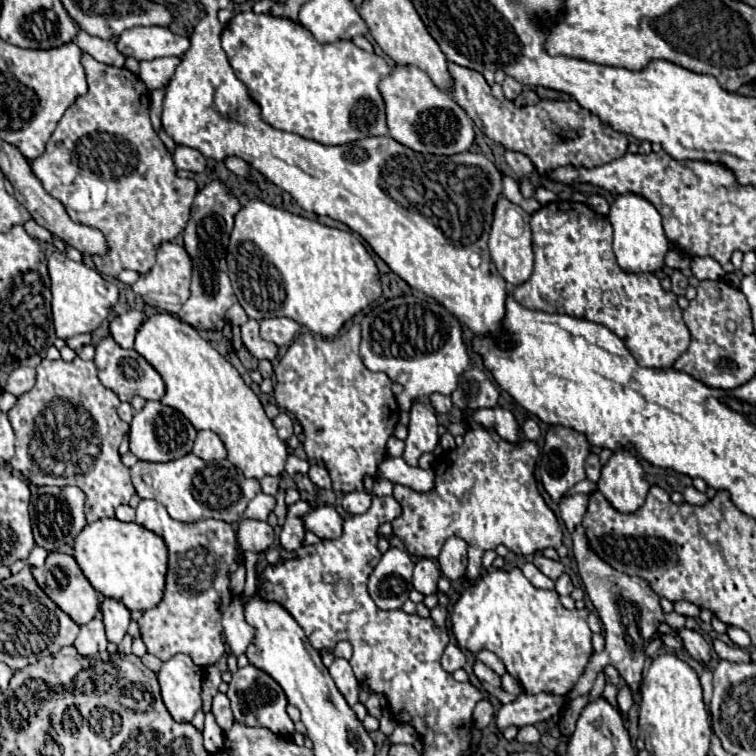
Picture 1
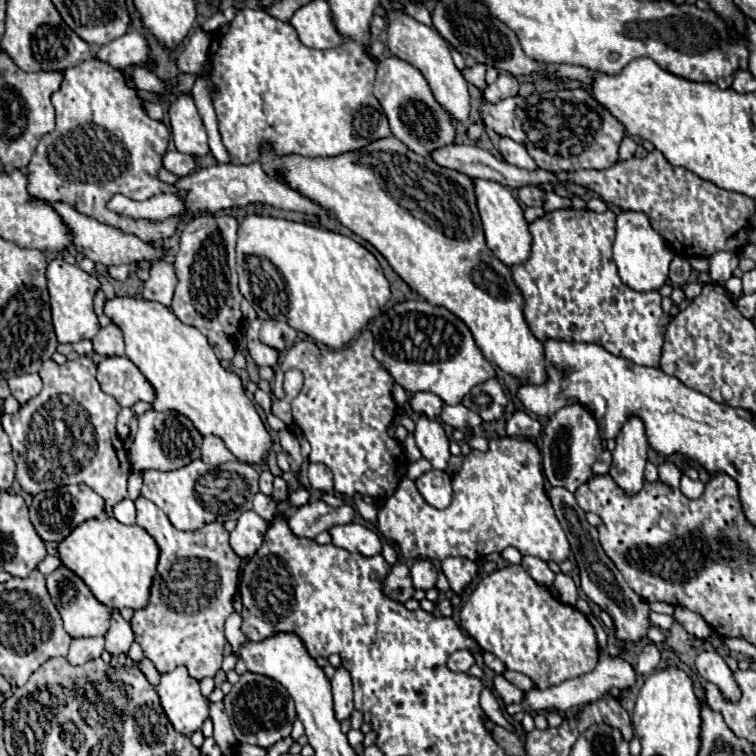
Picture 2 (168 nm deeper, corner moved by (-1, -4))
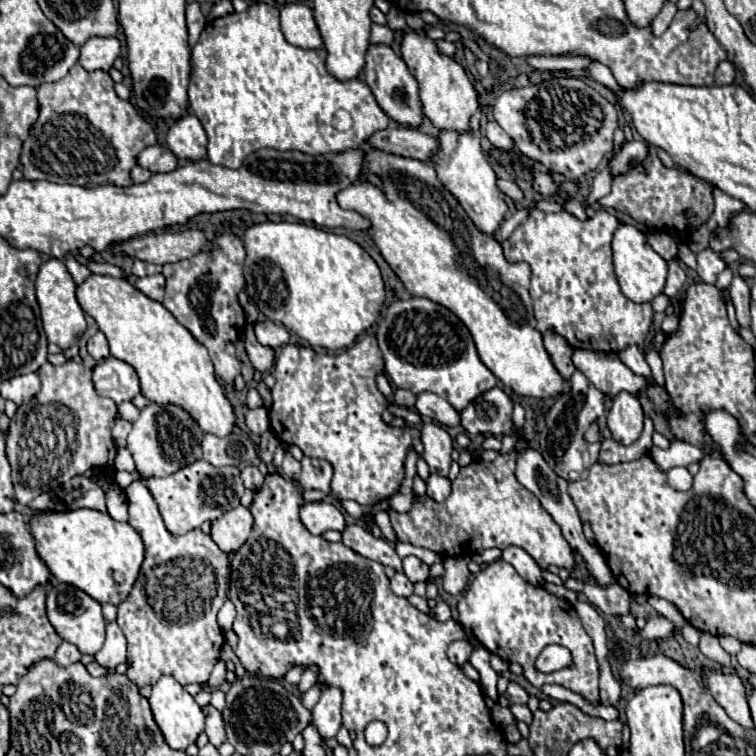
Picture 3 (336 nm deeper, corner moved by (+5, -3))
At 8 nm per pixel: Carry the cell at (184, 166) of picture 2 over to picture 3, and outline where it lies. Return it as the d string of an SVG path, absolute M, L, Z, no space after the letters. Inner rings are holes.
M154 144L154 146L144 148L138 154L138 166L146 168L150 172L170 172L178 166L178 160L170 150L162 148L160 144Z

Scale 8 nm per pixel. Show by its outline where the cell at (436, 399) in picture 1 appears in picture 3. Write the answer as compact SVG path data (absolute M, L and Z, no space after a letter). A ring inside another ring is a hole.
M396 390L394 392L394 402L396 406L404 406L404 408L414 408L414 402L416 402L416 396L410 392L410 390Z

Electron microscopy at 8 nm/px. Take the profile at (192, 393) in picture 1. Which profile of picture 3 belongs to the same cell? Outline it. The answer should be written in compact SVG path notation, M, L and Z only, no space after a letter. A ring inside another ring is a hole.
M90 274L76 286L76 298L82 310L92 316L104 332L110 354L128 362L142 378L142 394L150 402L176 404L184 408L204 432L228 436L236 426L234 410L222 394L214 376L208 350L156 300L150 300L124 278Z

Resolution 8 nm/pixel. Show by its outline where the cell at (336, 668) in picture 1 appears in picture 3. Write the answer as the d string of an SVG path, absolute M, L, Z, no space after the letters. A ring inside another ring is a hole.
M324 688L318 704L312 710L312 724L316 726L318 734L324 740L336 738L342 726L340 704L342 704L342 692L338 688Z

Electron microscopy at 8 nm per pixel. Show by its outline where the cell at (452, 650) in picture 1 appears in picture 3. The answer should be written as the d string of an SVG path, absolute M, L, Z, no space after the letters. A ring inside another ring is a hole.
M456 640L456 642L452 642L450 648L448 648L448 658L450 658L450 662L454 662L454 664L458 664L458 666L464 664L464 662L468 662L470 654L472 654L472 644L470 644L468 640Z

